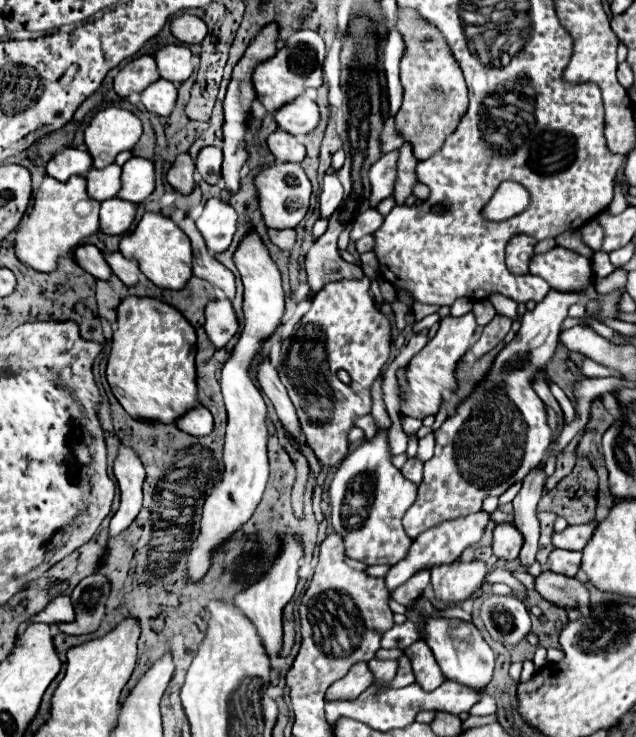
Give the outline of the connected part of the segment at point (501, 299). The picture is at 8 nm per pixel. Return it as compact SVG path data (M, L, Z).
M494 294L488 300L494 304L494 308L496 308L498 314L510 316L512 320L520 320L520 316L518 316L518 304L514 300L510 300L510 298L502 296L502 294Z

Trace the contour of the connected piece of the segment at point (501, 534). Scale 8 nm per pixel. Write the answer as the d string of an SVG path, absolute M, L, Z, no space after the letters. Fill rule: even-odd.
M498 524L498 526L494 528L492 548L494 548L496 558L516 560L520 548L522 548L522 544L524 544L522 532L516 530L512 524Z

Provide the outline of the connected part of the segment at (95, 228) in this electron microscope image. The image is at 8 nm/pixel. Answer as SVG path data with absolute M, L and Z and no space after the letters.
M46 176L42 186L34 194L34 208L24 218L14 234L16 256L30 268L38 272L52 272L64 254L70 254L86 238L100 232L100 202L92 200L86 192L84 176L72 176L68 182L58 182Z

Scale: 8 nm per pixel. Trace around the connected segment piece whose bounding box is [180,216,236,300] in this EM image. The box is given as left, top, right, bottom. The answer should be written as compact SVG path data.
M188 216L180 228L188 234L190 242L192 242L192 250L194 250L194 262L192 262L192 270L194 270L194 276L196 278L202 278L214 286L218 286L228 300L234 300L236 296L236 284L234 284L234 274L224 266L220 264L214 256L208 254L206 250L206 244L200 236L200 232L196 230L194 226L194 220Z

